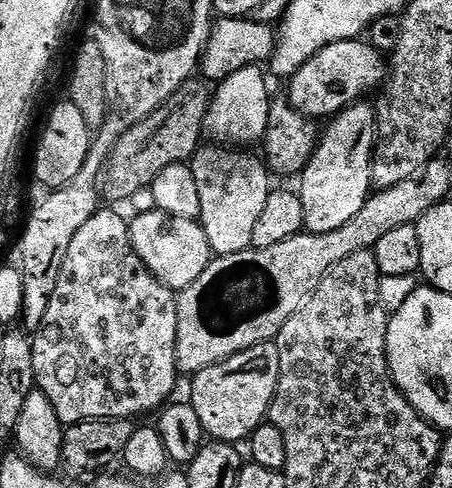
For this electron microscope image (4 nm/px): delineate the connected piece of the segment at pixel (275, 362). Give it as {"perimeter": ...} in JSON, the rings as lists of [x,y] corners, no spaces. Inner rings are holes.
{"perimeter":[[[276,342],[260,343],[235,353],[192,376],[191,402],[206,436],[218,443],[241,445],[256,427],[266,422],[279,385],[279,353]]]}

